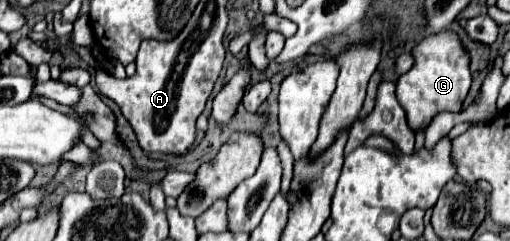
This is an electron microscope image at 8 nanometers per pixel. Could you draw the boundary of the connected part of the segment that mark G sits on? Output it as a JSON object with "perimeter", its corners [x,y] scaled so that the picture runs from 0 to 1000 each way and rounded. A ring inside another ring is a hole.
{"perimeter":[[[865,129],[833,154],[806,212],[814,261],[778,336],[778,411],[798,469],[806,535],[837,527],[853,469],[861,461],[904,461],[908,419],[920,386],[924,295],[920,295],[920,212],[904,178],[892,129]]]}

